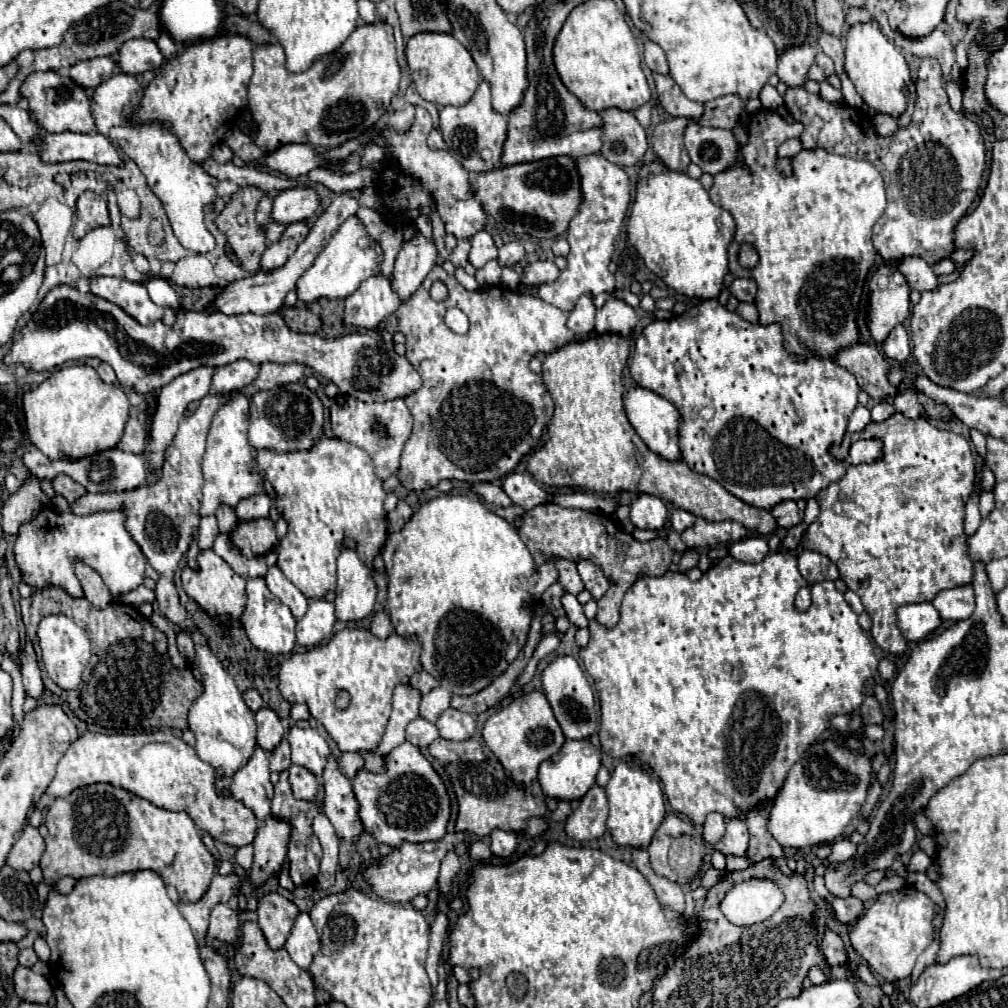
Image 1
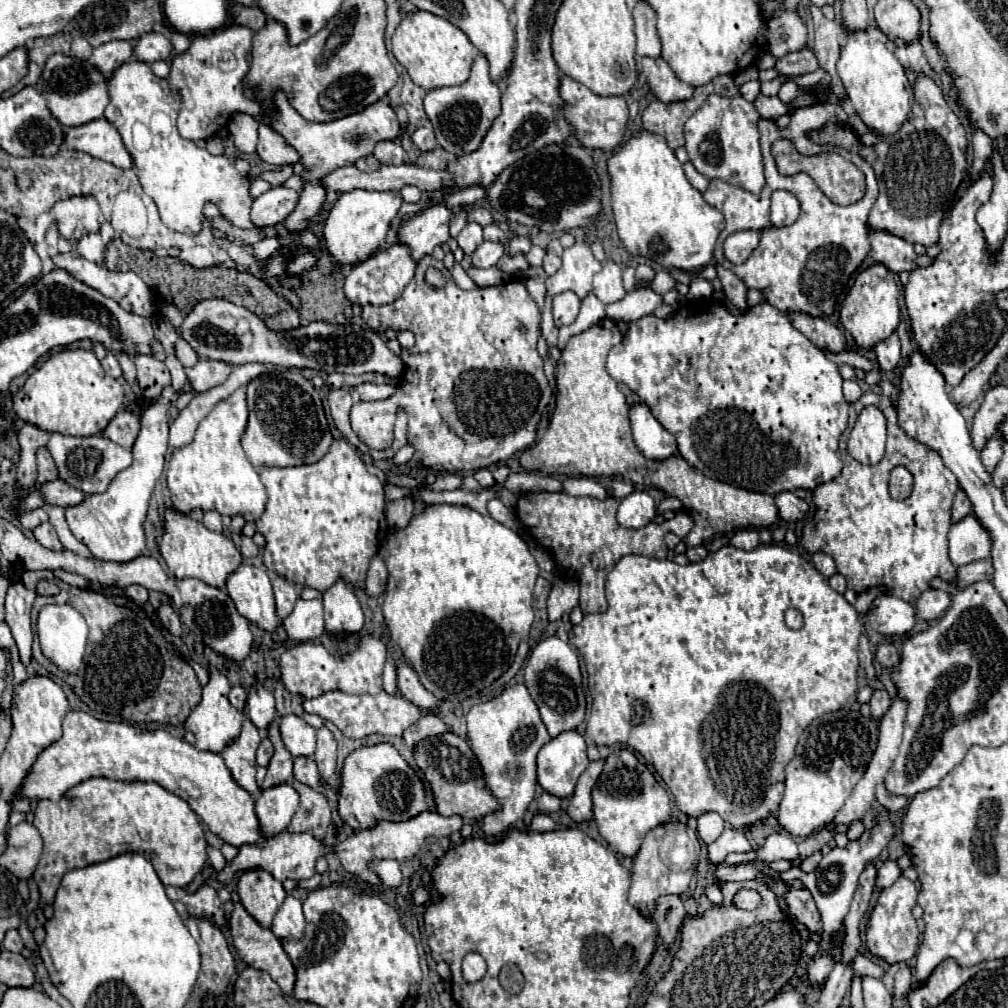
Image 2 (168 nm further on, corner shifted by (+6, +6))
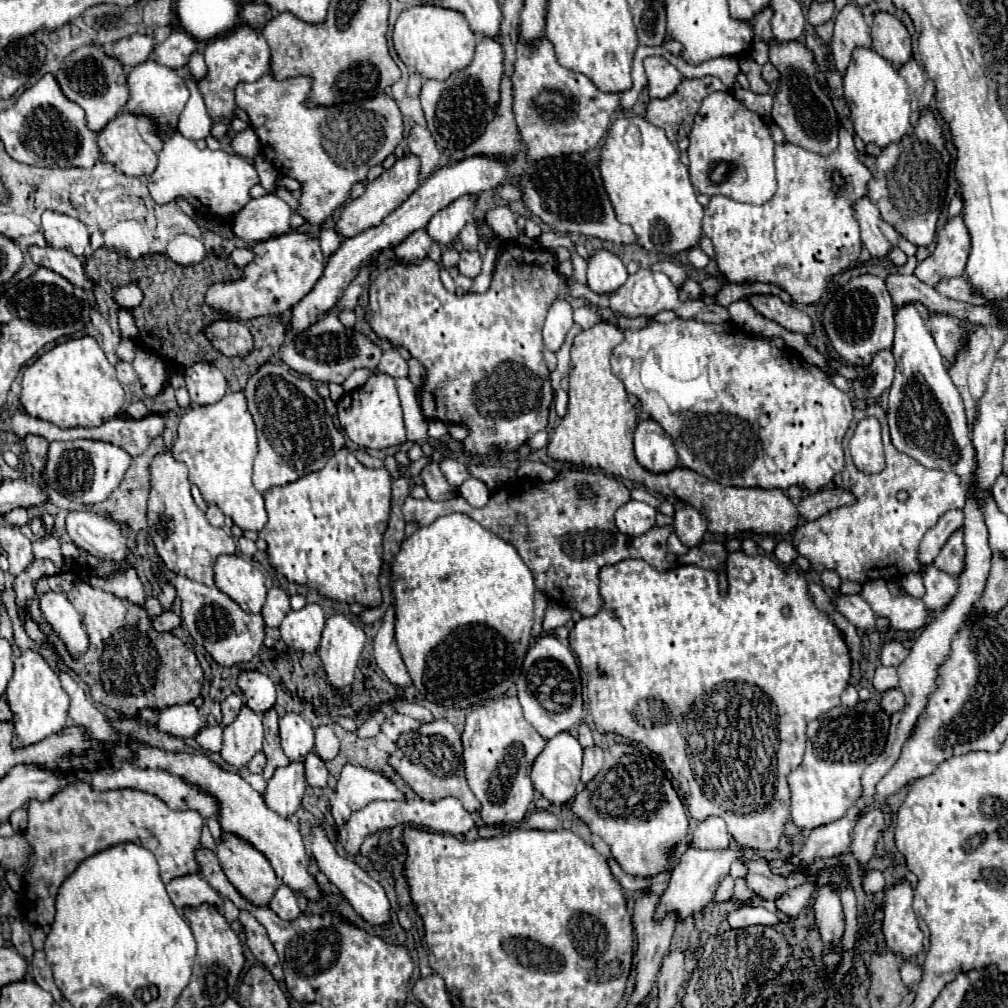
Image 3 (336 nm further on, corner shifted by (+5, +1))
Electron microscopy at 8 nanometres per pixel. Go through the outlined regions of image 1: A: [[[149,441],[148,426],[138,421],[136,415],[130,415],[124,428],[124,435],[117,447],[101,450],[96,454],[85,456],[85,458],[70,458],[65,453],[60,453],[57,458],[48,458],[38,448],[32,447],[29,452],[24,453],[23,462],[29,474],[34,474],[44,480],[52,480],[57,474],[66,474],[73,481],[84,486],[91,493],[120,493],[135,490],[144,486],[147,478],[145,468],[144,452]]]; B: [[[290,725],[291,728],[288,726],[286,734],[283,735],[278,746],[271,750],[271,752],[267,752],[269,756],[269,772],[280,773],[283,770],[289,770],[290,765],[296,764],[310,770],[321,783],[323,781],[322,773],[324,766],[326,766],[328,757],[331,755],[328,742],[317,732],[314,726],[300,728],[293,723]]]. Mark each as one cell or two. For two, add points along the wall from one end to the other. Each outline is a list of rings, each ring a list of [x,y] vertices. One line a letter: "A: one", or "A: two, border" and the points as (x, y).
A: two, border (116, 447), (124, 451), (143, 455)
B: two, border (286, 734), (290, 749), (292, 763)

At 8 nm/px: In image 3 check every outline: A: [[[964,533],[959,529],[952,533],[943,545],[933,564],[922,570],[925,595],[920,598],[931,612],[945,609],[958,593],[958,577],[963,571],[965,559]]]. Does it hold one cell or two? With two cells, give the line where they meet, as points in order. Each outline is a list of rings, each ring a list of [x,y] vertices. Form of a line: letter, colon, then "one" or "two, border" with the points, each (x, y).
A: two, border (932, 564), (944, 572), (955, 576)

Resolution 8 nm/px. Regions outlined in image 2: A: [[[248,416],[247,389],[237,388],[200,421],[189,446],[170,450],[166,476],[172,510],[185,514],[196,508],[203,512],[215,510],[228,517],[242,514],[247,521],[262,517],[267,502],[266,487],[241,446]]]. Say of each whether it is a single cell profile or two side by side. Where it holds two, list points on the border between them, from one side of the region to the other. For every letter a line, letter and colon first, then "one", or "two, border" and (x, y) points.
A: one

